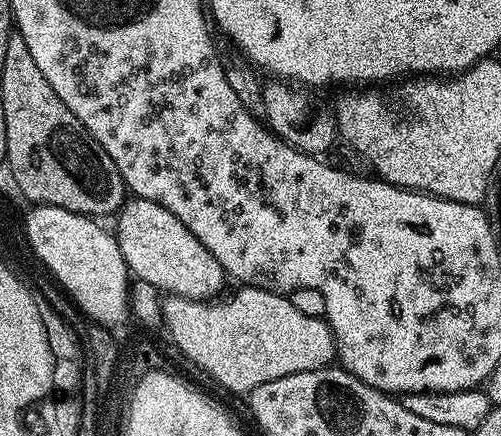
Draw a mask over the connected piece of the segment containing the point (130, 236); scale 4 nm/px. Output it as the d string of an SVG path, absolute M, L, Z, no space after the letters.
M135 197L119 210L117 220L121 255L136 278L151 283L164 294L188 297L194 301L210 301L224 292L225 274L221 263L209 255L205 243L201 243L201 239L197 239L197 235L193 235L177 215L149 199Z

